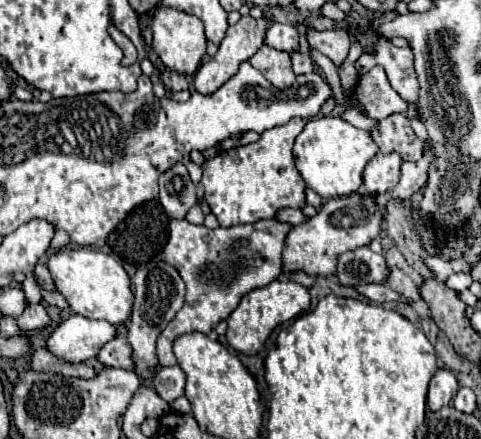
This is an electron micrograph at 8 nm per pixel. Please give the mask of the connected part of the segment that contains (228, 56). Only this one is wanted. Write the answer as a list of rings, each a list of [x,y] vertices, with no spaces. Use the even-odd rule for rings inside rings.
[[[241,16],[241,20],[239,20],[237,24],[233,24],[233,26],[227,28],[227,36],[223,38],[223,42],[221,42],[217,54],[213,56],[213,60],[207,62],[207,64],[203,64],[203,66],[199,68],[199,72],[195,74],[195,80],[193,80],[195,90],[197,90],[199,94],[205,94],[205,96],[217,92],[217,90],[237,72],[239,64],[241,64],[243,60],[249,60],[249,58],[263,46],[265,32],[267,32],[267,22],[265,22],[263,18],[261,18],[261,20],[255,20],[255,18],[251,18],[251,16]]]

